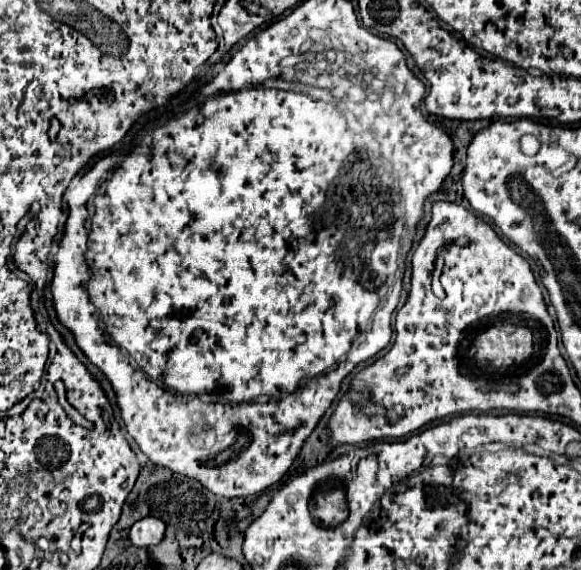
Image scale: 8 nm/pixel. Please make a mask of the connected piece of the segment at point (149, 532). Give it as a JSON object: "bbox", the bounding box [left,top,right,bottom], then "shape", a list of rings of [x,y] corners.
{"bbox":[129,516,165,548],"shape":[[[149,516],[149,518],[143,518],[131,526],[129,540],[135,546],[147,548],[147,546],[159,544],[163,540],[163,532],[165,532],[165,522],[161,518]]]}

